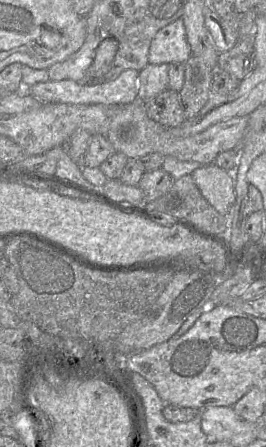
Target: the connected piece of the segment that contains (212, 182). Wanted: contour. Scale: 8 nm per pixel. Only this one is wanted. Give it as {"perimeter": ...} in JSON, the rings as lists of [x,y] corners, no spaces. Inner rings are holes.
{"perimeter":[[[211,163],[197,168],[191,175],[208,203],[220,214],[227,215],[235,203],[233,173]]]}

